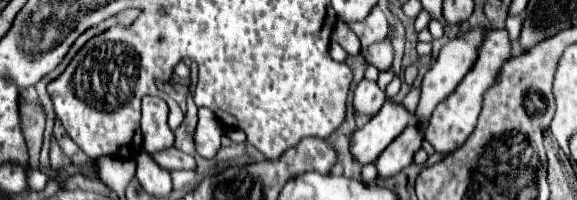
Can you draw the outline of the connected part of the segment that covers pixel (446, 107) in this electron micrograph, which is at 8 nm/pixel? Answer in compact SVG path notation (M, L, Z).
M487 31L485 33L485 45L481 45L481 53L477 53L477 61L473 63L473 69L463 77L461 85L457 85L455 93L449 95L445 101L441 101L441 105L437 105L437 109L433 111L433 117L429 121L429 125L425 127L425 139L435 147L437 153L451 153L457 149L457 145L461 145L469 133L475 129L477 123L477 115L481 111L481 99L483 99L483 91L493 85L499 67L509 59L509 39L507 39L507 31Z

